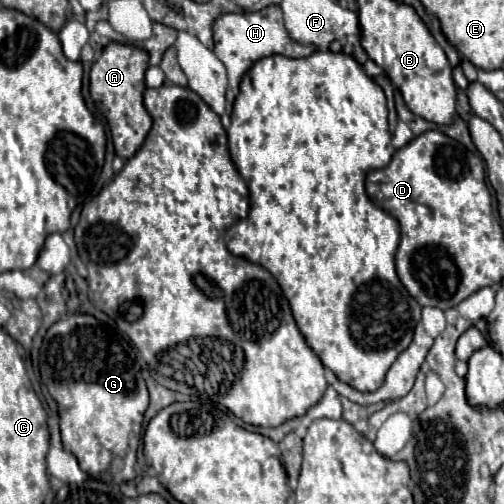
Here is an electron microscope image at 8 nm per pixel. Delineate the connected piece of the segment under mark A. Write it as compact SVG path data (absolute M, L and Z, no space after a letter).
M110 43L90 69L90 95L110 125L114 149L122 159L130 159L152 127L152 117L144 107L144 73L148 69L148 53L134 45Z

